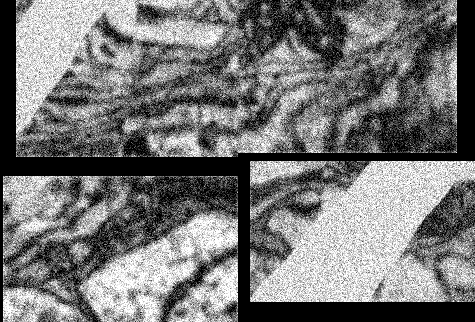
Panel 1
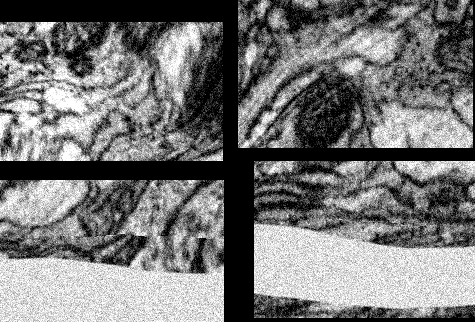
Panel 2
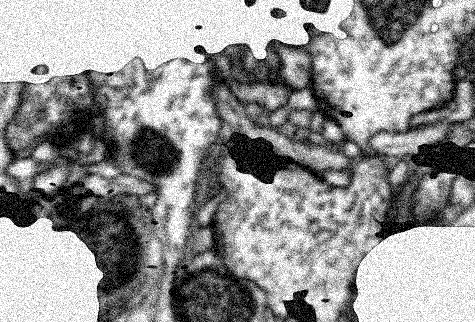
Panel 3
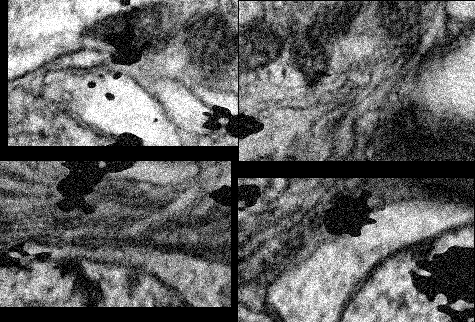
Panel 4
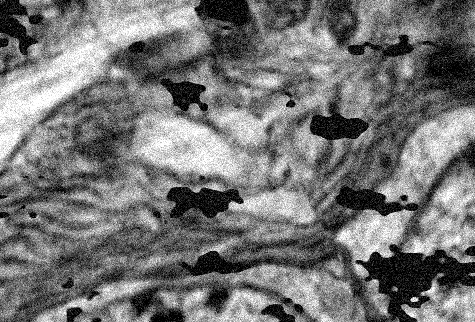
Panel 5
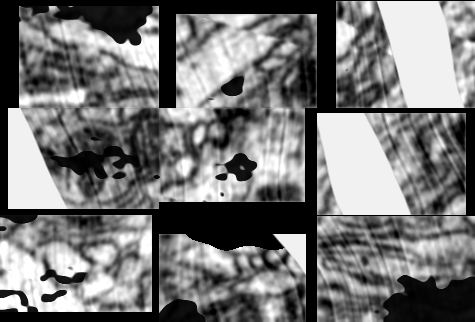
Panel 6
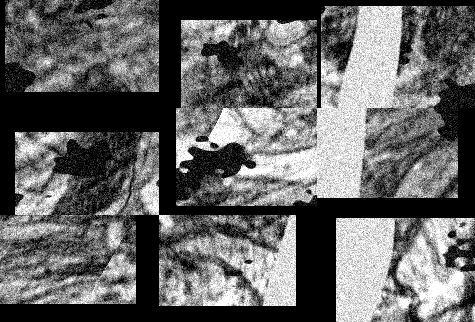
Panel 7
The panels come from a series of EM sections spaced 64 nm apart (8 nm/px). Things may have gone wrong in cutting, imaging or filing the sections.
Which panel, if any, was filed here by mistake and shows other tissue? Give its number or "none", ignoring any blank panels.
3

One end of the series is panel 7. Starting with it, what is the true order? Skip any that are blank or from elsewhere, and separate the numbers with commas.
7, 2, 6, 5, 4, 1

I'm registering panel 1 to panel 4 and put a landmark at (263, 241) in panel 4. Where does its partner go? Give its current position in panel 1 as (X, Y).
(68, 249)

